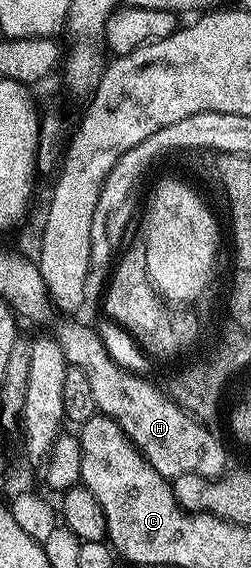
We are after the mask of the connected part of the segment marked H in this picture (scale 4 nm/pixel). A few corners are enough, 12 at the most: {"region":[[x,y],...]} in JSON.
{"region":[[88,324],[53,342],[98,411],[156,473],[213,479],[226,451],[163,388],[125,371]]}

